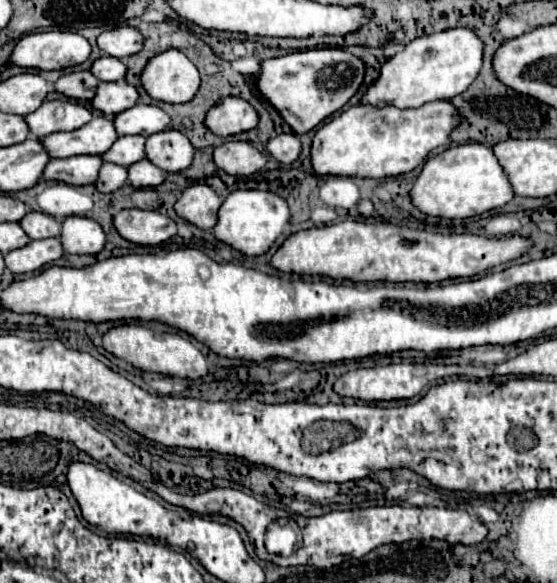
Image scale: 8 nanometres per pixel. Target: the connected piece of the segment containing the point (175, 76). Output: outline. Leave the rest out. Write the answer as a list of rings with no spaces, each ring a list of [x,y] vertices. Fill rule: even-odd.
[[[163,51],[155,55],[141,71],[143,89],[157,101],[187,103],[199,89],[197,67],[181,51]]]

